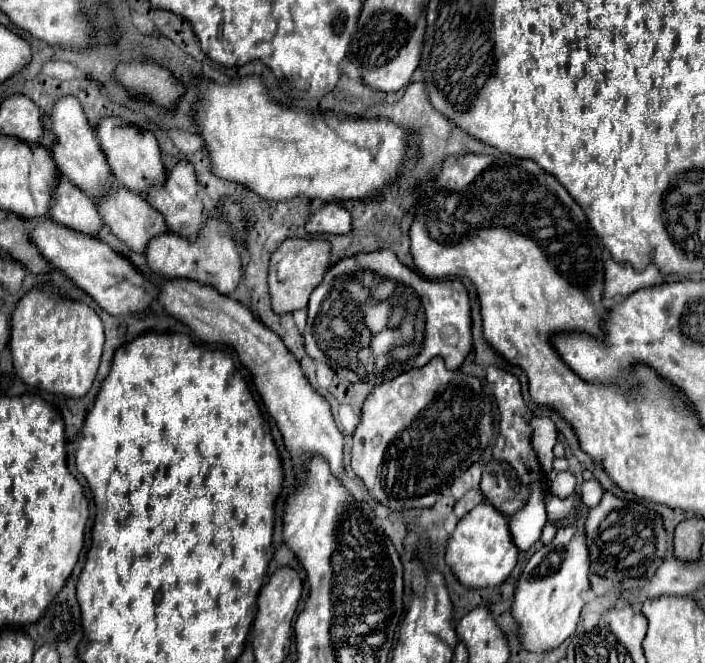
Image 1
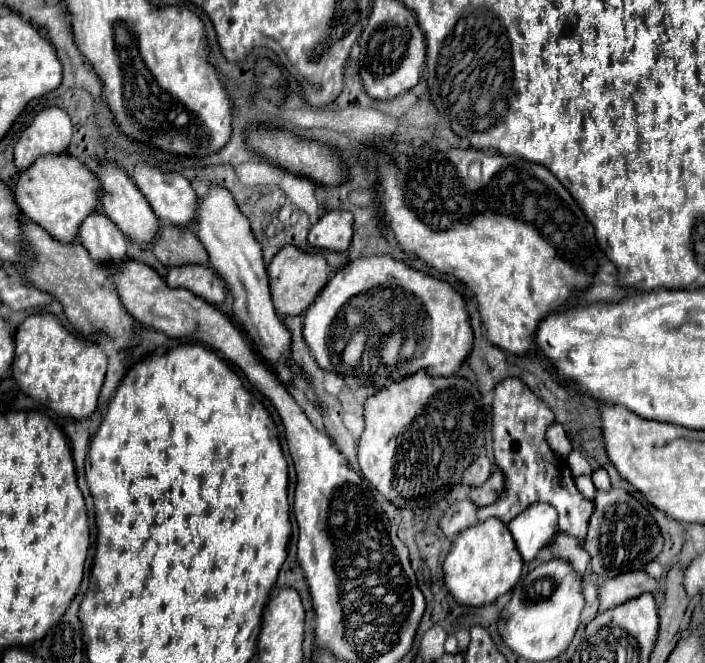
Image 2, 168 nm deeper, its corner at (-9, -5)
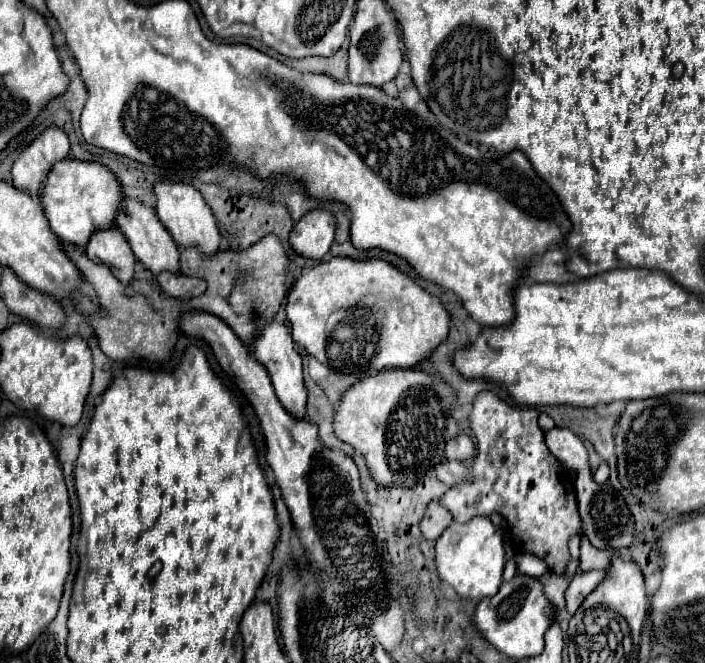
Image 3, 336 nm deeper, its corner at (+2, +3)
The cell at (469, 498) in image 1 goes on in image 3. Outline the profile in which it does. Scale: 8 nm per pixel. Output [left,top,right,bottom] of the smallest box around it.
[420,501,452,541]

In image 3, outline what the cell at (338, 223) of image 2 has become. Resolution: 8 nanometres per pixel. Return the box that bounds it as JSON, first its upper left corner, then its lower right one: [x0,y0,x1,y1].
[290,209,336,259]

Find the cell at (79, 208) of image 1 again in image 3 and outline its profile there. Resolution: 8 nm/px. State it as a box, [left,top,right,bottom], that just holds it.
[84,227,136,283]

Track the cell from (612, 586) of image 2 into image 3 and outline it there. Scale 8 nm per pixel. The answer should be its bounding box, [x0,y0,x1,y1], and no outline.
[564,571,606,615]

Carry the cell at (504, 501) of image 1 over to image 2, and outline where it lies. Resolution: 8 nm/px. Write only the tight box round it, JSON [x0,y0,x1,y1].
[471,469,505,507]

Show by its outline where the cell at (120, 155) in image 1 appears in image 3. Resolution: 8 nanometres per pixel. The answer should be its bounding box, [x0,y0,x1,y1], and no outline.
[154,183,222,255]

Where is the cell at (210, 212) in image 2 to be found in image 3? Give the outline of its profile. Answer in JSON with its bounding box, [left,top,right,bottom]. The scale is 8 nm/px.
[252,321,308,417]

